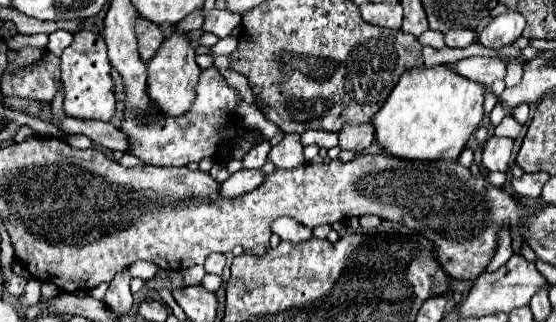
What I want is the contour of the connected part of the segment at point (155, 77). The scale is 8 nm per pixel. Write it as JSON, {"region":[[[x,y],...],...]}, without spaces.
{"region":[[[171,32],[167,36],[167,42],[163,42],[163,46],[159,48],[159,54],[155,54],[155,58],[151,58],[151,62],[147,64],[147,72],[147,94],[153,104],[165,116],[183,116],[195,100],[195,86],[201,74],[199,66],[195,64],[195,50],[191,48],[189,38],[181,32]]]}

